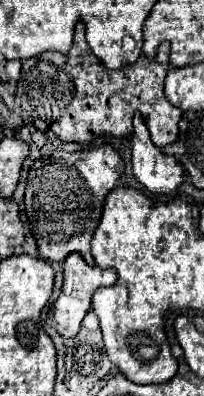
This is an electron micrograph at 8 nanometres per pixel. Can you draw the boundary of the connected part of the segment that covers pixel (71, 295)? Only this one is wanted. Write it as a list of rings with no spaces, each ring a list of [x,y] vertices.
[[[70,253],[64,259],[64,285],[62,285],[62,293],[60,297],[54,301],[54,305],[50,307],[48,315],[46,315],[46,325],[50,325],[52,329],[56,329],[60,335],[64,337],[74,337],[80,329],[80,323],[84,319],[84,315],[90,309],[90,301],[92,295],[98,287],[106,287],[106,285],[114,285],[118,279],[114,269],[100,269],[98,265],[88,265],[84,261],[84,257],[80,257],[80,253]]]

